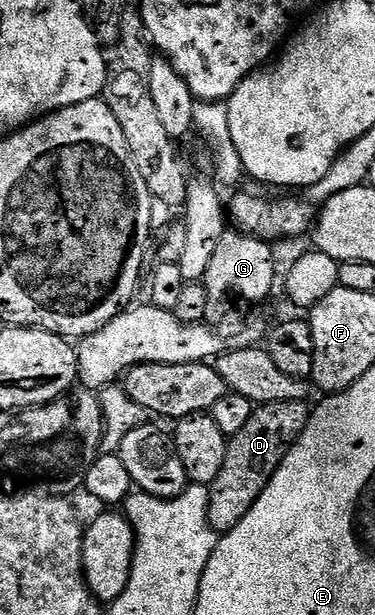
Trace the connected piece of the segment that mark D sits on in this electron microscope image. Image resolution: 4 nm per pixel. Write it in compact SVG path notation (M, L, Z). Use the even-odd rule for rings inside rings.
M304 401L261 403L253 410L246 426L230 436L222 473L218 473L216 480L208 487L208 520L217 533L234 529L234 525L238 525L238 521L250 513L254 501L258 501L280 468L284 454L303 433L310 414L308 405Z

